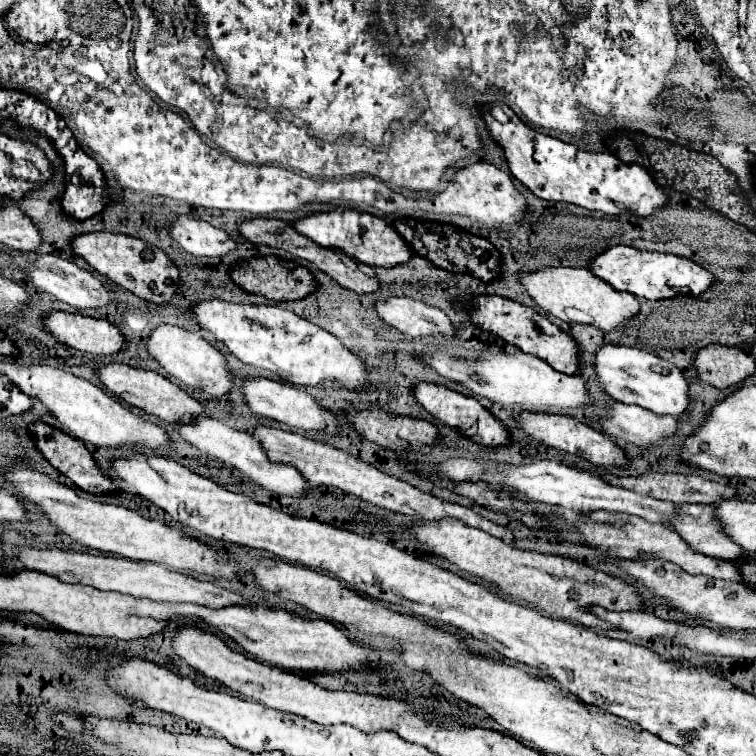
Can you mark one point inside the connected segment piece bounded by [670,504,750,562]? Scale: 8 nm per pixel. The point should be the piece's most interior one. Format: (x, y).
(698, 526)

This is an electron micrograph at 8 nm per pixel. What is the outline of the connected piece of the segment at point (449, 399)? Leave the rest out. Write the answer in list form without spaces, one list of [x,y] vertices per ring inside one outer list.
[[[420,382],[414,388],[414,396],[436,420],[440,420],[442,424],[446,424],[450,428],[458,428],[462,434],[466,434],[476,444],[482,444],[488,448],[510,444],[510,430],[500,420],[496,420],[476,398],[464,396],[464,394],[454,392],[446,386],[440,386],[440,384],[426,384],[426,382]]]

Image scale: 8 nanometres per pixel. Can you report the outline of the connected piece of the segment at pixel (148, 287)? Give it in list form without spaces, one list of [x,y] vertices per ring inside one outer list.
[[[84,234],[72,240],[72,248],[80,254],[92,268],[96,268],[102,276],[110,278],[124,290],[136,294],[142,300],[154,304],[168,304],[180,288],[180,274],[172,260],[156,246],[150,246],[138,238],[124,236],[124,234]]]

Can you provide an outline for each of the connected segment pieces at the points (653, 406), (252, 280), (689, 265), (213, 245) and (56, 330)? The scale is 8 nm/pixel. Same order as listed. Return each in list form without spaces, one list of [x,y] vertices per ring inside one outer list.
[[[614,344],[602,346],[596,354],[596,374],[604,390],[616,402],[622,402],[622,404],[636,404],[660,416],[662,414],[680,416],[686,412],[690,404],[688,382],[684,380],[682,372],[674,364],[662,360],[660,356],[638,348],[624,348]]]
[[[276,256],[252,258],[250,262],[240,264],[240,268],[236,268],[236,276],[232,276],[232,278],[236,280],[236,284],[246,286],[246,290],[252,290],[252,294],[260,294],[260,296],[266,296],[266,298],[276,300],[276,302],[300,300],[318,288],[316,280],[308,268],[304,268],[296,262],[290,262],[290,260],[276,258]]]
[[[612,246],[608,252],[594,258],[590,262],[590,268],[612,288],[630,292],[646,300],[666,300],[674,296],[700,296],[716,282],[716,278],[708,270],[704,270],[690,258],[680,258],[674,254],[660,254],[660,252],[642,252],[630,246]]]
[[[180,216],[172,226],[172,238],[192,256],[220,258],[238,248],[238,242],[224,230],[210,226],[208,222]]]
[[[52,312],[44,318],[44,326],[60,342],[96,356],[112,356],[126,348],[126,338],[108,320],[96,320],[82,314]]]

